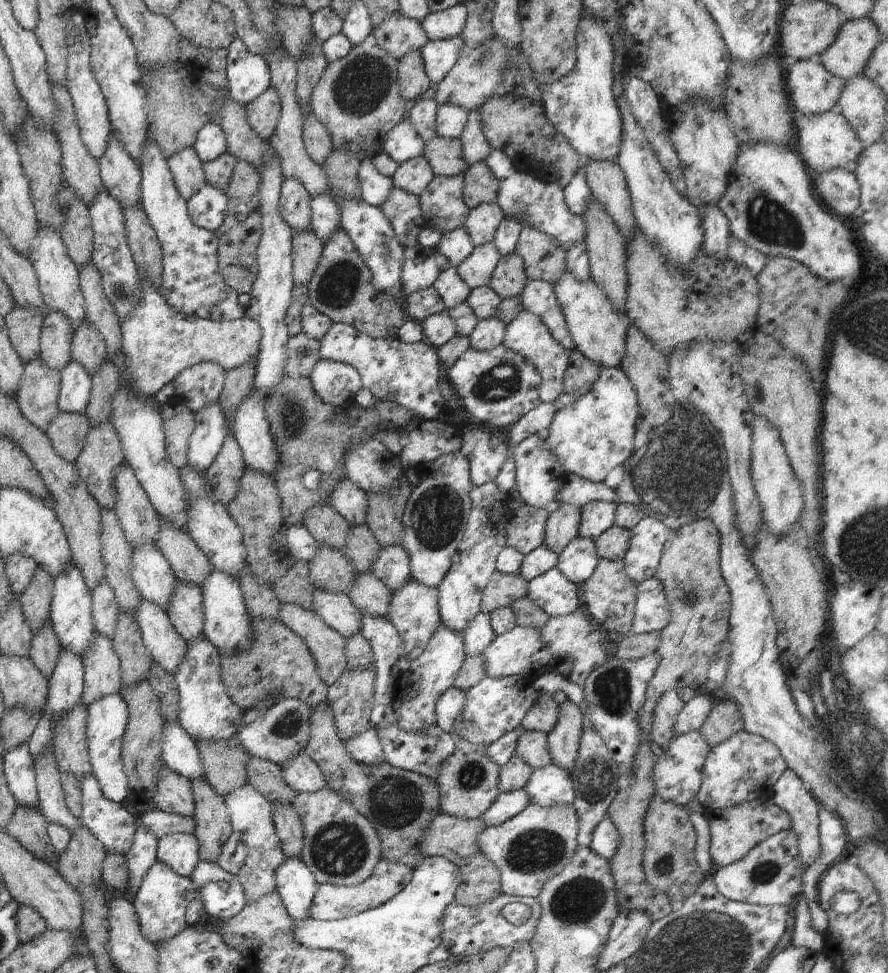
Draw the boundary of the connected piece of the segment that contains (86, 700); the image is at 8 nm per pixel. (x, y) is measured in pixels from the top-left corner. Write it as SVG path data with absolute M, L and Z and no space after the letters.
M98 632L92 638L93 645L83 660L84 688L81 703L88 708L101 697L120 694L121 664L112 640Z

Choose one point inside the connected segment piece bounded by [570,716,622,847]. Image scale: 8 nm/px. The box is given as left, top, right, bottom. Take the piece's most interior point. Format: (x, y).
(595, 778)

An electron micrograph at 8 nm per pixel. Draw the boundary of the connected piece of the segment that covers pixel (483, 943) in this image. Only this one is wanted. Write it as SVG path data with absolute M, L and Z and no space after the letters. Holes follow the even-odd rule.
M502 893L499 897L489 903L481 904L479 907L469 907L456 902L450 903L443 912L441 918L442 934L441 943L450 951L452 955L477 956L479 953L486 953L493 948L509 948L513 950L518 944L529 943L537 931L537 922L541 915L541 906L537 898L513 897ZM525 901L532 910L528 924L524 926L513 925L503 917L502 909L509 902Z

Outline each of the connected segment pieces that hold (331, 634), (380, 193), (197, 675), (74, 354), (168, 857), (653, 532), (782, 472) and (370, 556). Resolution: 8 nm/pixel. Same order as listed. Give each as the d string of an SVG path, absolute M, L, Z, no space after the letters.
M281 604L279 608L279 620L282 621L290 630L293 630L309 648L315 658L318 676L329 687L342 676L348 668L345 657L345 638L330 628L314 611L304 610L301 606L293 604Z
M367 157L361 160L357 175L361 198L369 205L379 208L379 204L388 198L394 188L394 181L391 177L385 177Z
M204 636L187 643L184 658L174 674L179 692L178 722L196 742L218 741L228 745L242 722L244 711L228 696L221 679L221 656Z
M88 320L73 331L71 340L71 360L78 361L93 377L100 366L108 360L106 343L99 332L92 327Z
M176 833L157 842L157 860L181 877L190 877L199 863L199 844L194 834Z
M644 517L629 529L629 547L623 565L637 586L655 576L669 528L652 517Z
M755 416L752 425L751 477L762 506L764 524L773 535L786 534L792 523L799 521L803 511L803 488L796 478L775 425L763 416Z
M356 525L348 533L343 553L349 558L353 569L359 573L374 573L373 564L381 551L374 533L364 525Z

